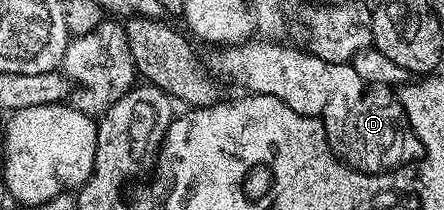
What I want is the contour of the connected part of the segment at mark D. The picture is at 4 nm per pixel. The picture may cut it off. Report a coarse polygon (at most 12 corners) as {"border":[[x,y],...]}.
{"border":[[232,42],[213,71],[319,115],[348,167],[423,158],[390,86],[283,43]]}

